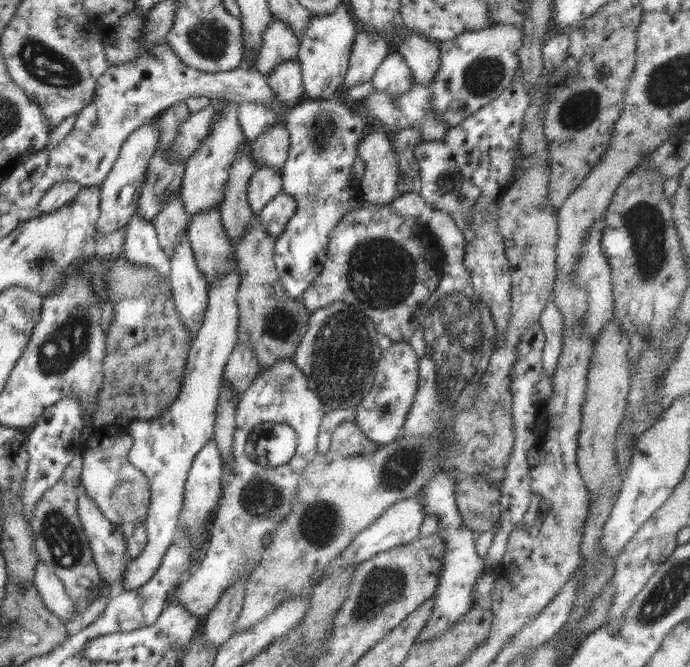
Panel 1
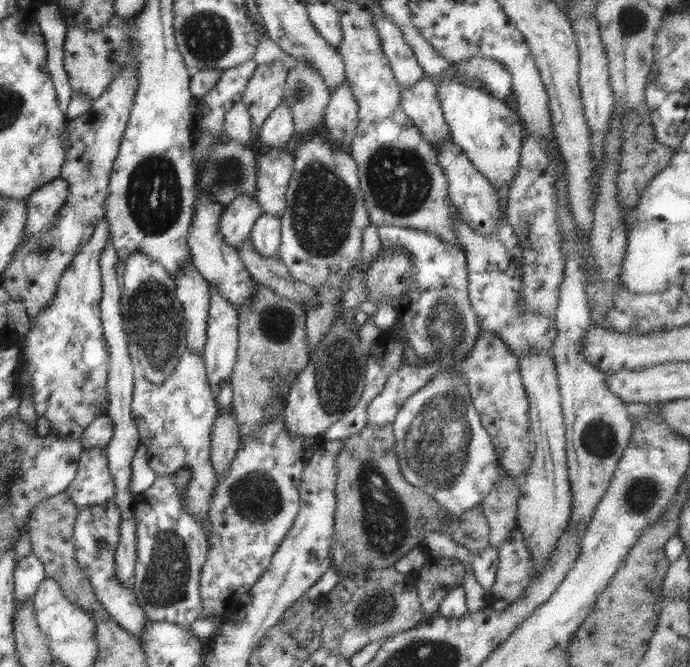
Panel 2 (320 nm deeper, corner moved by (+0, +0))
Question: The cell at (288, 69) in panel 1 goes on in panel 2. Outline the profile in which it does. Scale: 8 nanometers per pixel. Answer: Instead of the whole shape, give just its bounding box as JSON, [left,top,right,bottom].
[258,100,294,150]

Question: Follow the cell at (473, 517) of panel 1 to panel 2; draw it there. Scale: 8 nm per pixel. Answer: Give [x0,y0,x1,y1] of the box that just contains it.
[450,505,489,557]

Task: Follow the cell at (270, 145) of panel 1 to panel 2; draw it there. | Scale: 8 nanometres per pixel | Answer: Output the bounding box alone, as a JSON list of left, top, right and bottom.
[255,148,295,216]

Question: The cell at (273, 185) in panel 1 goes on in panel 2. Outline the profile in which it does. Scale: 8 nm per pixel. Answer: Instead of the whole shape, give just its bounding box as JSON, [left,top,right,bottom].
[219,194,262,250]

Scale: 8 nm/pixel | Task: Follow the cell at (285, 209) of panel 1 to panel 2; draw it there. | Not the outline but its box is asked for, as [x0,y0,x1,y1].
[250,212,281,258]

